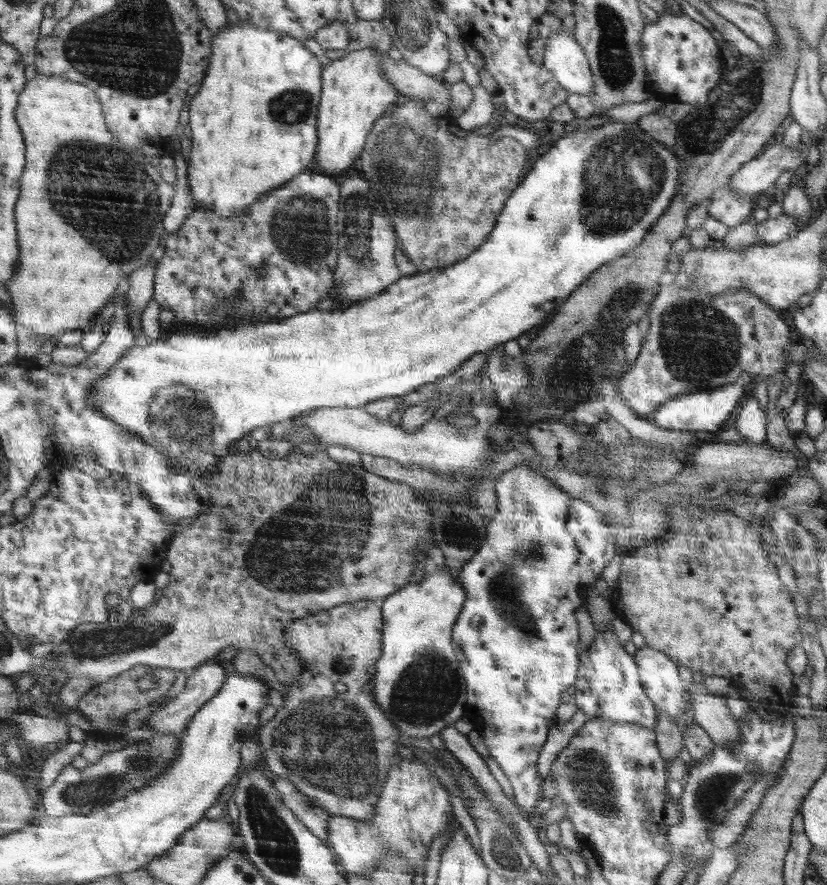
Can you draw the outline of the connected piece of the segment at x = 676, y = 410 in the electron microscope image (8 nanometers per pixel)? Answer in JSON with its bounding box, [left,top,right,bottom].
[647,382,741,432]

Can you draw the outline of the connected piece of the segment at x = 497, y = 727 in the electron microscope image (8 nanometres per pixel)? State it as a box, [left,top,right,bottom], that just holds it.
[453,466,615,814]

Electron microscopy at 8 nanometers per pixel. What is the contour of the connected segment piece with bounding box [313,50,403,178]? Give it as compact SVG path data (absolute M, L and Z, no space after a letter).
M373 50L349 52L349 56L329 62L323 74L323 102L319 110L319 150L315 150L313 170L339 178L367 150L367 138L379 118L391 112L403 94L383 76L379 56Z

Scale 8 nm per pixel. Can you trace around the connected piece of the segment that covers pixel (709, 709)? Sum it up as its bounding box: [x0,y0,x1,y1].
[689,682,741,750]

